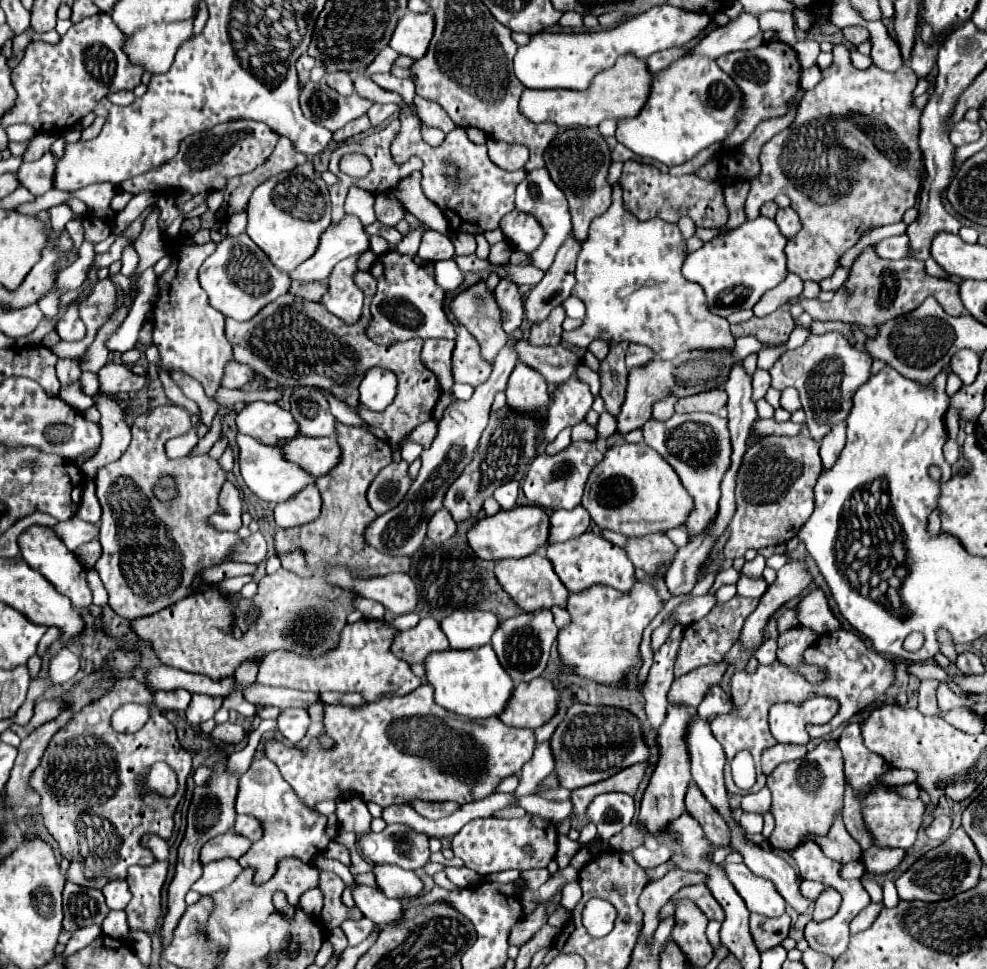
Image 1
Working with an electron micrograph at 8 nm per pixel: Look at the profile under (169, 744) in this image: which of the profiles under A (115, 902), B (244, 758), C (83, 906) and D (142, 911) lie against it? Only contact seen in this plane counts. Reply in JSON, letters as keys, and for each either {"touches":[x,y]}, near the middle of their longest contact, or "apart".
{"A":{"touches":[112,880]},"B":"apart","C":{"touches":[84,885]},"D":{"touches":[137,865]}}

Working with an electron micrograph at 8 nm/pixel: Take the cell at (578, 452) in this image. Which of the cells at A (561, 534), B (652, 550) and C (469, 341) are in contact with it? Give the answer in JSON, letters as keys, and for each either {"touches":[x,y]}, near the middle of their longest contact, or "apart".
{"A":{"touches":[565,508]},"B":"apart","C":"apart"}

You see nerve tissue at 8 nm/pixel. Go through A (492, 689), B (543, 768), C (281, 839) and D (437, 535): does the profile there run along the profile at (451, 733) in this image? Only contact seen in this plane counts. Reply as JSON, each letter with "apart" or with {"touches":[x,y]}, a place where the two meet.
{"A":{"touches":[452,711]},"B":{"touches":[529,760]},"C":{"touches":[289,785]},"D":"apart"}

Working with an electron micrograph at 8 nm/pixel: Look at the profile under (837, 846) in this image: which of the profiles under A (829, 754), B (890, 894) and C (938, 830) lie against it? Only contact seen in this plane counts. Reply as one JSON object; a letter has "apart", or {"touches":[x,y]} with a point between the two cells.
{"A":{"touches":[831,828]},"B":"apart","C":"apart"}

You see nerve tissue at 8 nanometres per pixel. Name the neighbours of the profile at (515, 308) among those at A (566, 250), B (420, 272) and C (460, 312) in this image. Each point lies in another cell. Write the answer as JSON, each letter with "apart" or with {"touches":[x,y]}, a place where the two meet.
{"A":{"touches":[523,308]},"B":"apart","C":{"touches":[500,314]}}

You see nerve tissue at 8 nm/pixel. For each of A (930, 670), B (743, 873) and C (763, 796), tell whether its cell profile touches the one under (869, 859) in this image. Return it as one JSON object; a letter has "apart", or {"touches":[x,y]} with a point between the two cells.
{"A":"apart","B":"apart","C":"apart"}

